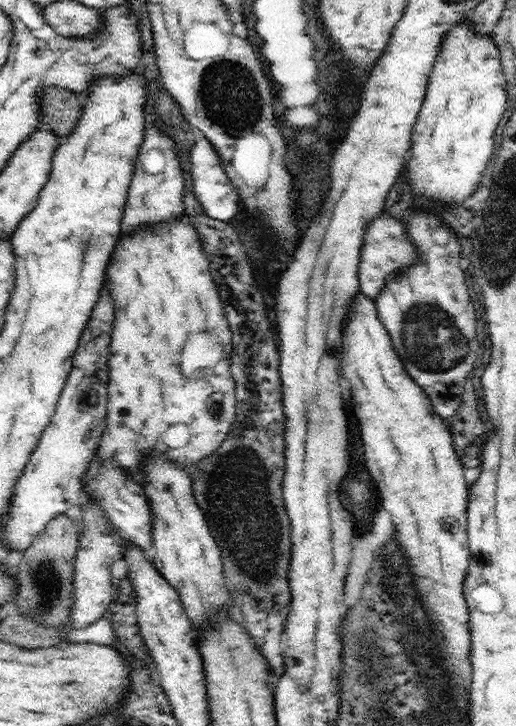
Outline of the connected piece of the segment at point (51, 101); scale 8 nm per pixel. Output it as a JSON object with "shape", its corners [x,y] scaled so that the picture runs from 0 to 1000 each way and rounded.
{"shape":[[[101,118],[78,127],[78,172],[97,176],[112,186],[116,200],[143,179],[159,160],[159,135],[140,124]]]}

